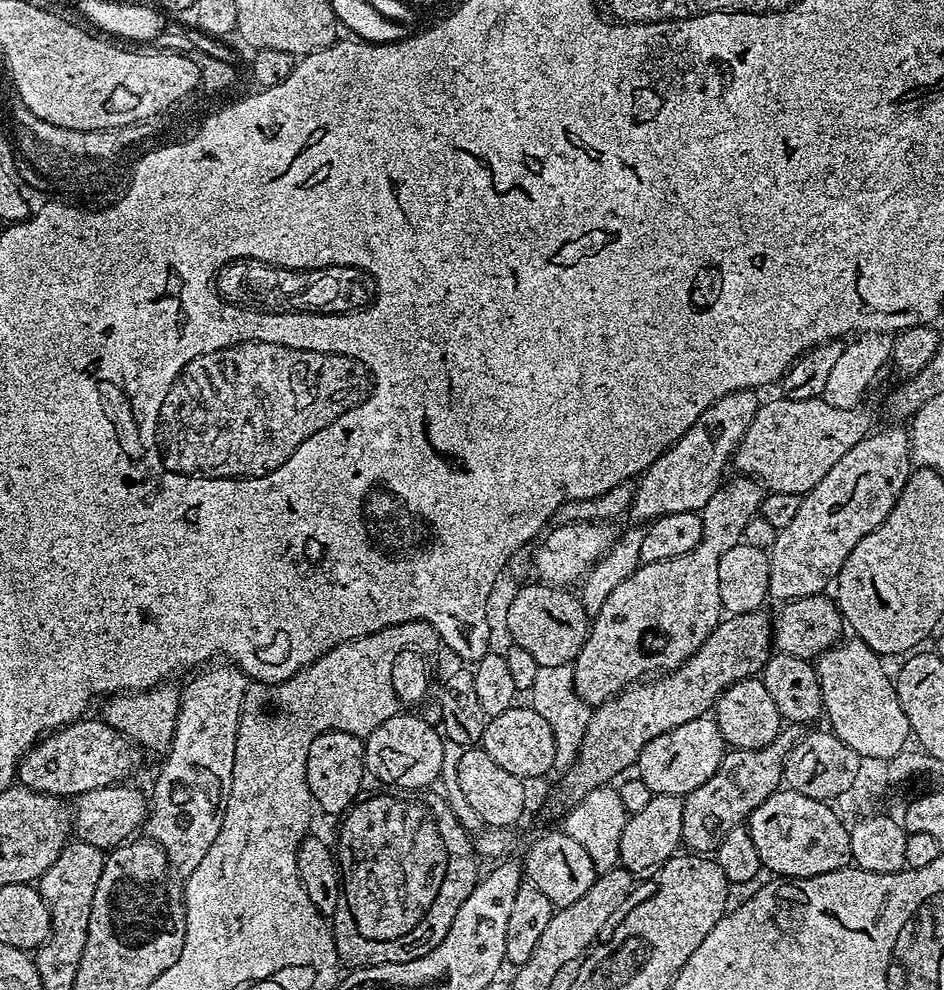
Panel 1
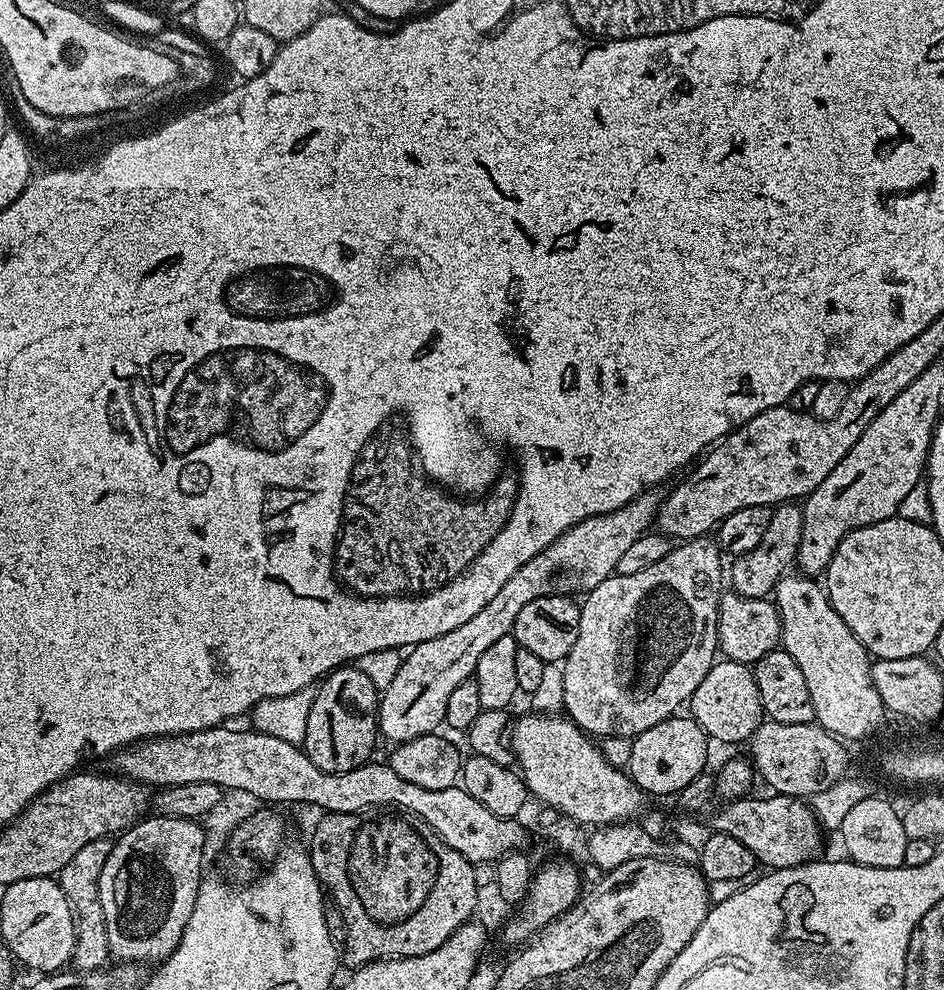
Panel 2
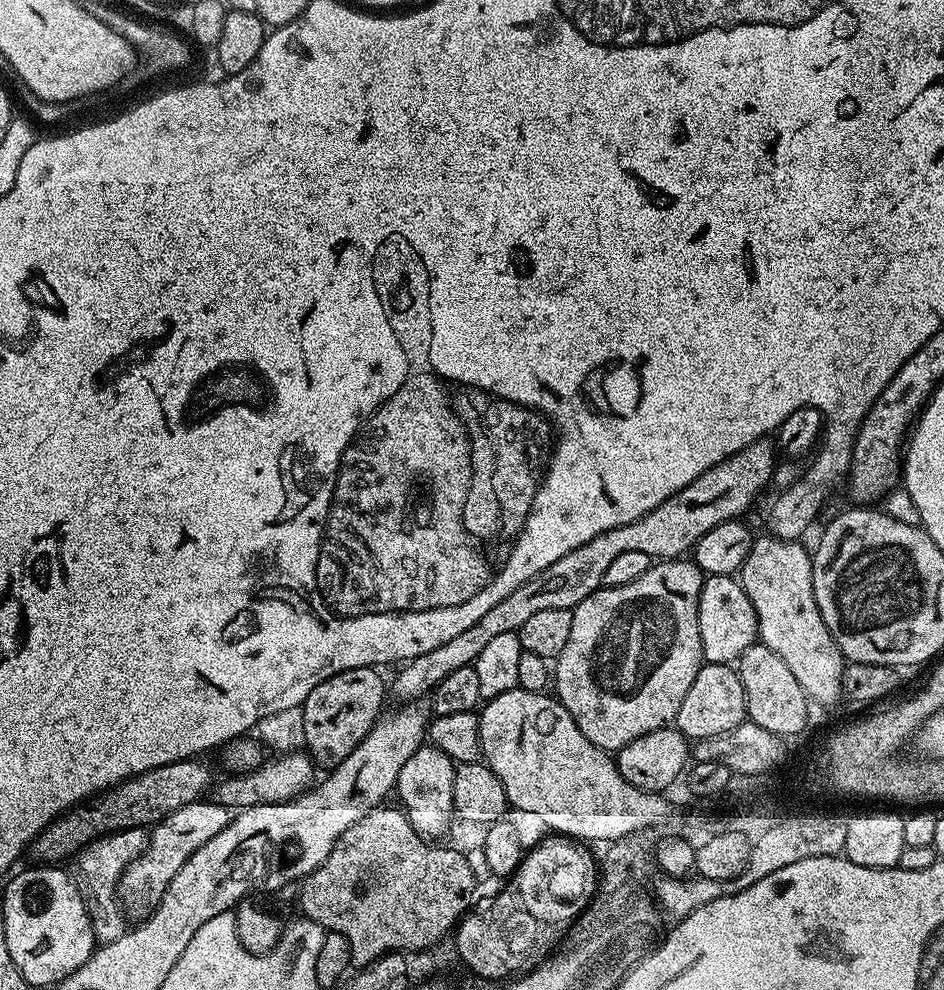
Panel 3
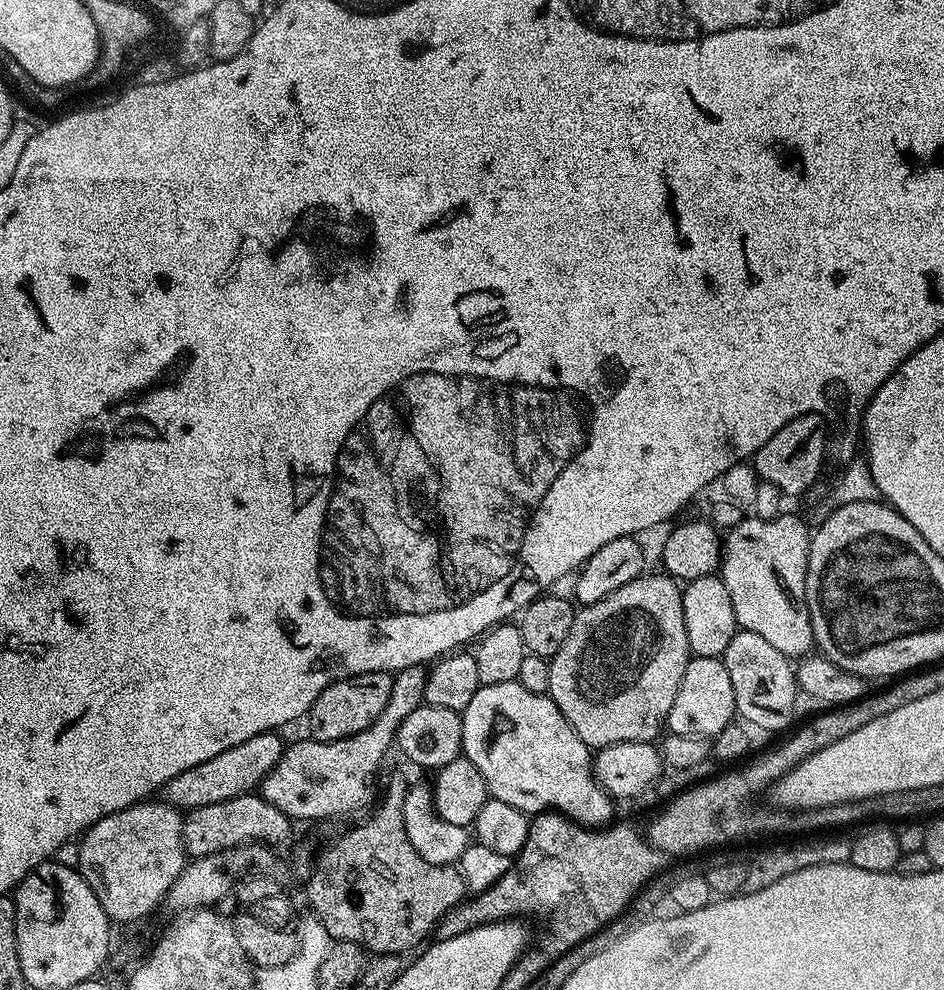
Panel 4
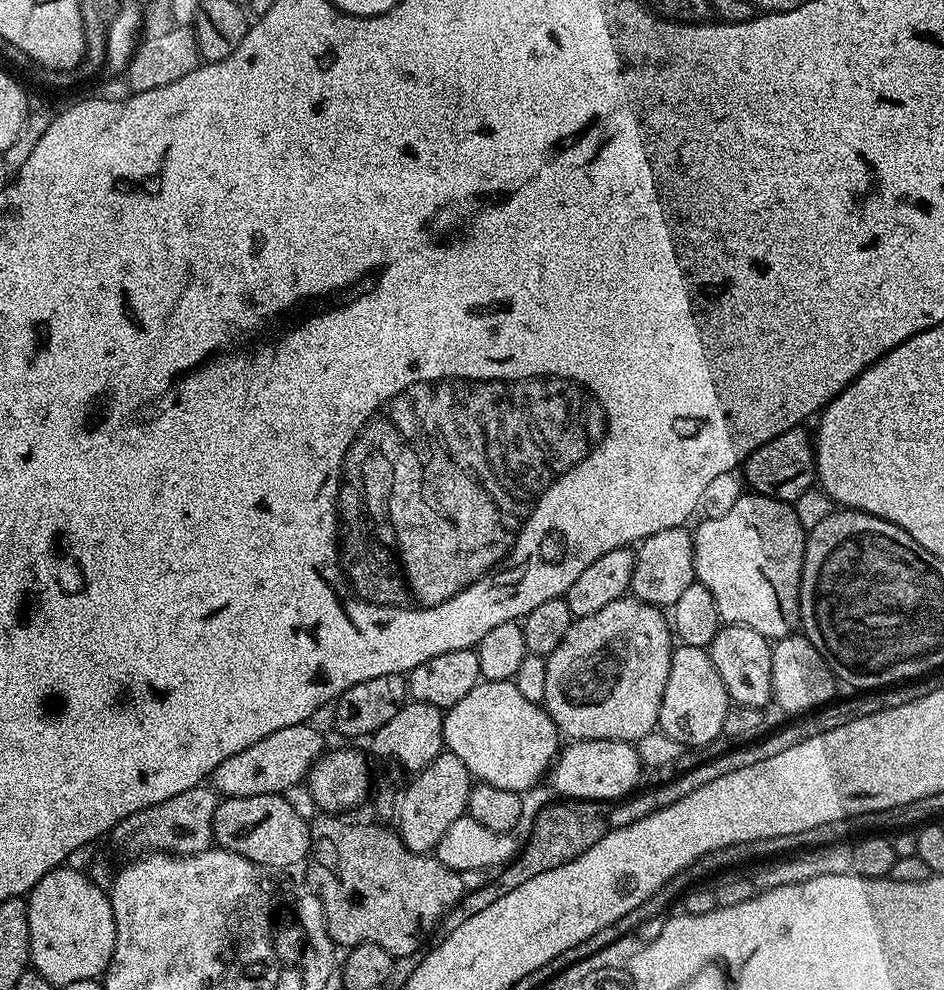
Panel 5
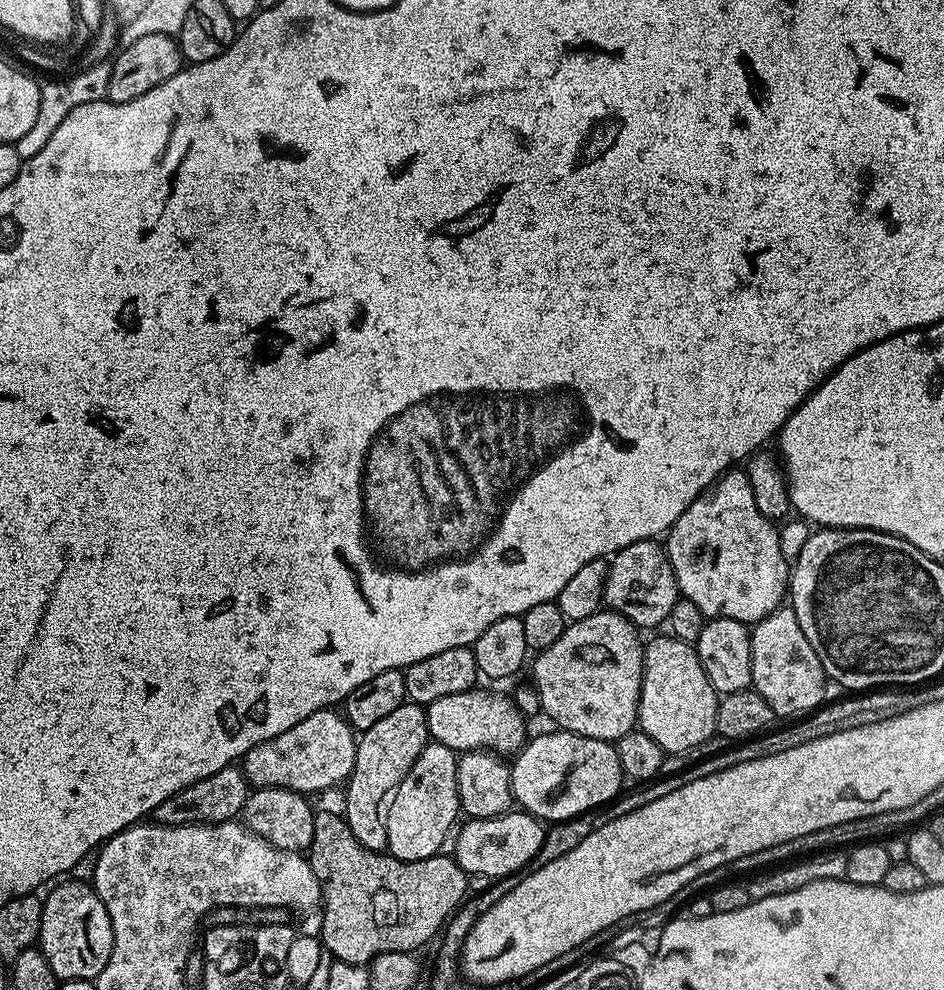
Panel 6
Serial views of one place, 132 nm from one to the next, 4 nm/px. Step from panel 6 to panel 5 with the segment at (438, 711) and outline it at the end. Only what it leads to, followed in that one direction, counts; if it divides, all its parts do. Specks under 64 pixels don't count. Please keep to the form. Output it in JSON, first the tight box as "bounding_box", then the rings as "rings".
{"bounding_box":[444,679,562,793],"rings":[[[481,679],[480,683],[474,686],[474,690],[470,690],[470,694],[466,694],[466,698],[462,698],[462,702],[458,702],[453,708],[444,712],[444,747],[447,751],[453,752],[457,758],[467,766],[469,773],[477,781],[498,786],[504,790],[511,792],[527,793],[527,788],[532,788],[540,779],[545,779],[546,773],[551,769],[557,755],[558,749],[562,744],[562,736],[556,727],[556,723],[552,721],[551,716],[541,705],[534,702],[526,702],[526,698],[522,698],[518,686],[512,680],[485,680]]]}

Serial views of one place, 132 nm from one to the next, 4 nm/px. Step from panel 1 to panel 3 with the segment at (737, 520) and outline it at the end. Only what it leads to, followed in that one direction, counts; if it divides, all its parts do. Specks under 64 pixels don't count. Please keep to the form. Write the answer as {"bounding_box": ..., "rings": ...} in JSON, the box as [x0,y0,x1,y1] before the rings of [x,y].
{"bounding_box":[554,558,706,754],"rings":[[[688,558],[675,560],[661,560],[653,563],[634,582],[626,582],[626,586],[614,586],[609,588],[602,586],[590,598],[586,598],[580,605],[572,609],[572,621],[570,622],[570,638],[566,638],[566,646],[562,646],[560,655],[554,660],[554,695],[566,710],[570,710],[570,718],[578,722],[578,730],[594,742],[594,746],[604,749],[609,754],[615,754],[625,748],[634,738],[642,738],[642,734],[650,734],[659,728],[667,728],[673,723],[678,714],[678,706],[682,706],[682,698],[686,698],[686,690],[690,690],[694,678],[698,678],[698,670],[706,662],[702,654],[702,634],[698,634],[698,598],[704,585],[705,573],[700,567]]]}

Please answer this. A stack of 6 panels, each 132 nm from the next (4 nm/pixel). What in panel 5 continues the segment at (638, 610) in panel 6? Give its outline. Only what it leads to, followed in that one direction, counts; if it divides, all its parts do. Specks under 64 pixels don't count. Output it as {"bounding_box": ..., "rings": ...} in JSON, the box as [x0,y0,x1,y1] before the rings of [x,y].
{"bounding_box":[630,527,696,610],"rings":[[[687,527],[662,530],[653,536],[639,541],[635,549],[636,561],[630,592],[635,599],[643,604],[654,604],[664,610],[686,591],[696,580],[694,570],[694,554],[692,553],[692,532]]]}

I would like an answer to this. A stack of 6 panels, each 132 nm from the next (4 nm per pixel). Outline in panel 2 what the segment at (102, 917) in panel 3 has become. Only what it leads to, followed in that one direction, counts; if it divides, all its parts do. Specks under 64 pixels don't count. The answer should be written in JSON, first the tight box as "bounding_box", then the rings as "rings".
{"bounding_box":[58,838,113,974],"rings":[[[105,838],[89,842],[82,846],[70,862],[58,873],[58,883],[62,894],[66,894],[66,902],[70,902],[72,917],[76,923],[76,945],[72,951],[71,963],[75,971],[83,974],[85,972],[98,972],[109,963],[108,939],[106,938],[106,918],[102,914],[100,905],[100,891],[98,882],[102,874],[102,866],[106,866],[106,858],[110,854],[113,841]]]}

